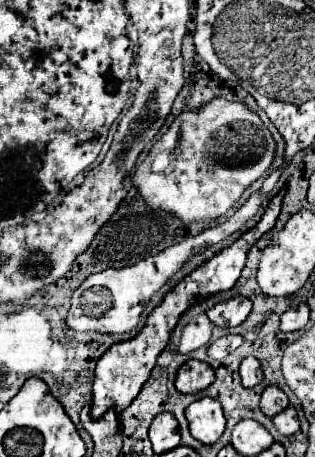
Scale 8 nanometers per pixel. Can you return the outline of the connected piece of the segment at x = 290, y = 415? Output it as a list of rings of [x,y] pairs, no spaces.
[[[289,405],[285,411],[277,413],[277,415],[273,417],[273,425],[275,425],[277,431],[279,431],[281,435],[285,435],[285,437],[295,435],[295,433],[299,431],[299,419],[297,419],[295,409]]]

